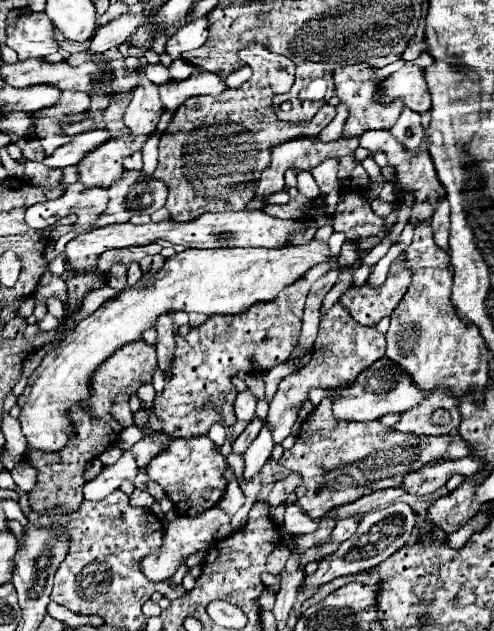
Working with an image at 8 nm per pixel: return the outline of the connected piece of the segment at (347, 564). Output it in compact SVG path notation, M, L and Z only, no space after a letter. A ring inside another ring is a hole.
M392 503L384 509L376 509L376 511L366 513L360 519L358 531L348 541L344 541L334 555L322 559L318 563L318 571L312 575L306 575L300 589L314 589L314 587L320 587L320 585L336 579L336 577L368 571L368 569L380 565L384 559L388 559L392 553L396 553L400 547L404 547L404 543L410 539L410 535L414 531L414 525L416 525L416 515L410 509L410 505L406 505L406 503Z

